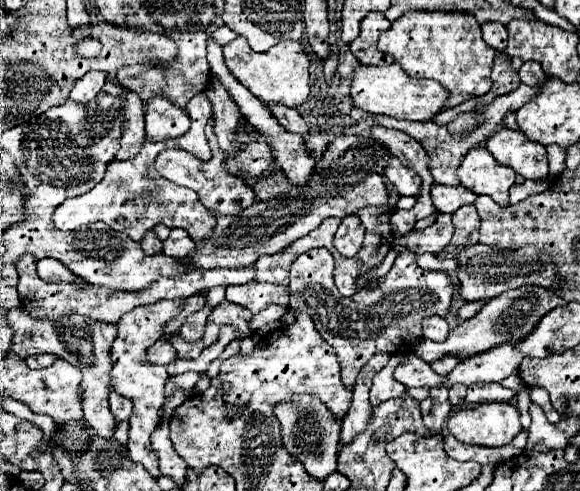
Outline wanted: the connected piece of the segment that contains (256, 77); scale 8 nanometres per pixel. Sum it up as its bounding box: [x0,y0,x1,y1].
[223,37,309,107]

